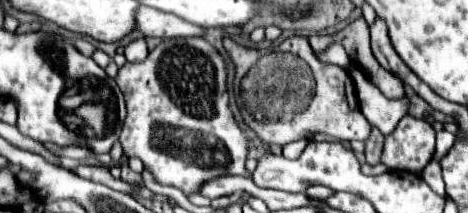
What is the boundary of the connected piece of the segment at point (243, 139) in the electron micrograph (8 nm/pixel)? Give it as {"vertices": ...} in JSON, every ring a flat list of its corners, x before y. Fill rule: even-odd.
{"vertices":[[174,38,174,40,162,40,150,54,144,62,136,62,136,64,130,64,126,62,120,72,118,72,118,88,122,90,124,98,126,98,126,108,128,108,128,116,124,120,124,128,122,128,122,136,120,136,120,142,124,146,124,152,128,156,138,156,142,162,144,162,144,168,152,172,154,180,162,186,174,186,178,190,182,190,186,196,192,196,192,194,198,194,200,188,214,180,214,178,220,178,220,176,246,176,250,178,252,174,248,174,246,170,246,156,248,156,248,136,242,132,242,128,238,126,232,110,230,110,230,96,228,96,228,86,226,86,226,78,228,78,228,68,226,68,226,62,224,58,218,54,218,50,206,42,204,38]]}

